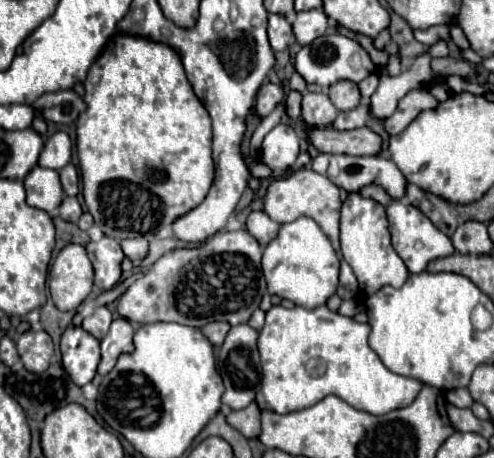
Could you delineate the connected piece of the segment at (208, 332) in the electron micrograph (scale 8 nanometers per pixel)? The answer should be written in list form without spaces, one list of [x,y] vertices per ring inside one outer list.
[[[209,322],[201,330],[213,346],[221,346],[221,342],[225,340],[225,334],[231,330],[231,326],[229,326],[229,322]]]

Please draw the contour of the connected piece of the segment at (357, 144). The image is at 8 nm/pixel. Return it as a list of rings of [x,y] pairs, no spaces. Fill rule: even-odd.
[[[369,126],[345,132],[335,128],[313,128],[309,140],[319,152],[351,156],[377,156],[383,146],[383,138]]]

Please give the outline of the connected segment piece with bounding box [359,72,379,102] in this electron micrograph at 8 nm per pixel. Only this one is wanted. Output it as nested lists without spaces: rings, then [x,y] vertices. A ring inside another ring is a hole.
[[[373,72],[369,78],[365,78],[365,80],[359,84],[359,90],[361,90],[361,98],[363,98],[363,102],[367,102],[369,96],[377,90],[377,82],[379,82],[379,76]]]

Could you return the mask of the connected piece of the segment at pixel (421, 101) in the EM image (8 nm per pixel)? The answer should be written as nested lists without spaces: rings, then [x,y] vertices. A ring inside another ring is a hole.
[[[423,88],[419,90],[409,90],[409,94],[405,94],[405,98],[401,98],[397,110],[393,116],[389,116],[383,126],[387,134],[401,134],[423,110],[435,108],[439,102]]]

